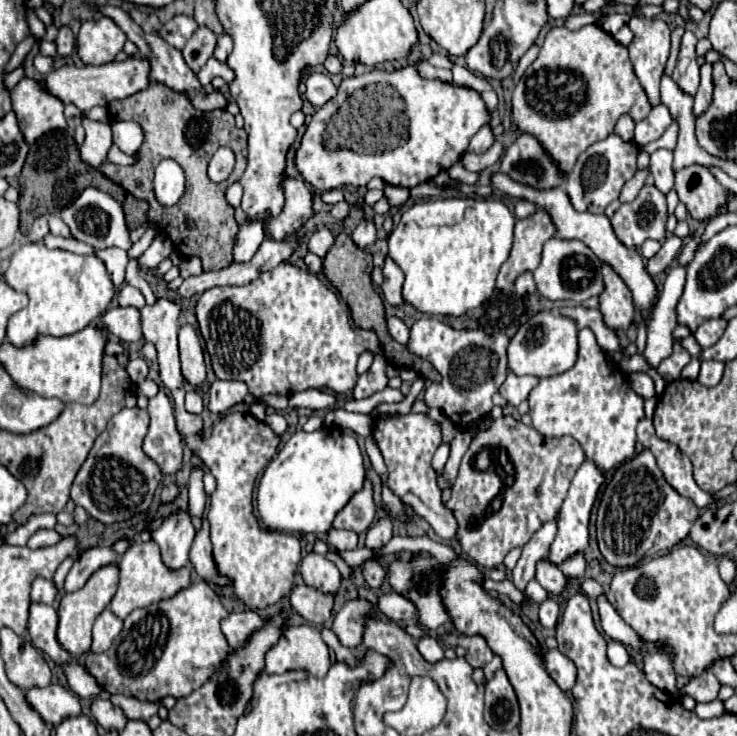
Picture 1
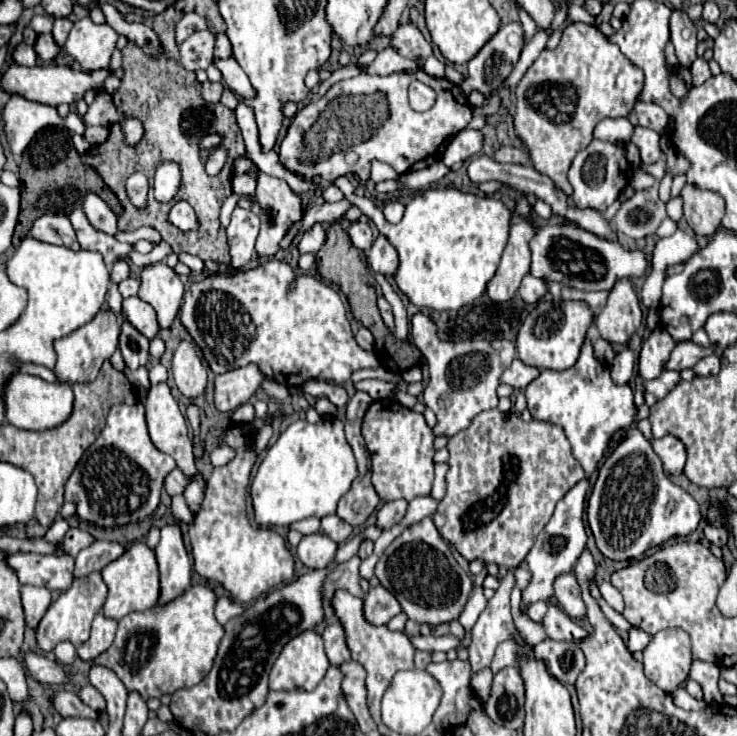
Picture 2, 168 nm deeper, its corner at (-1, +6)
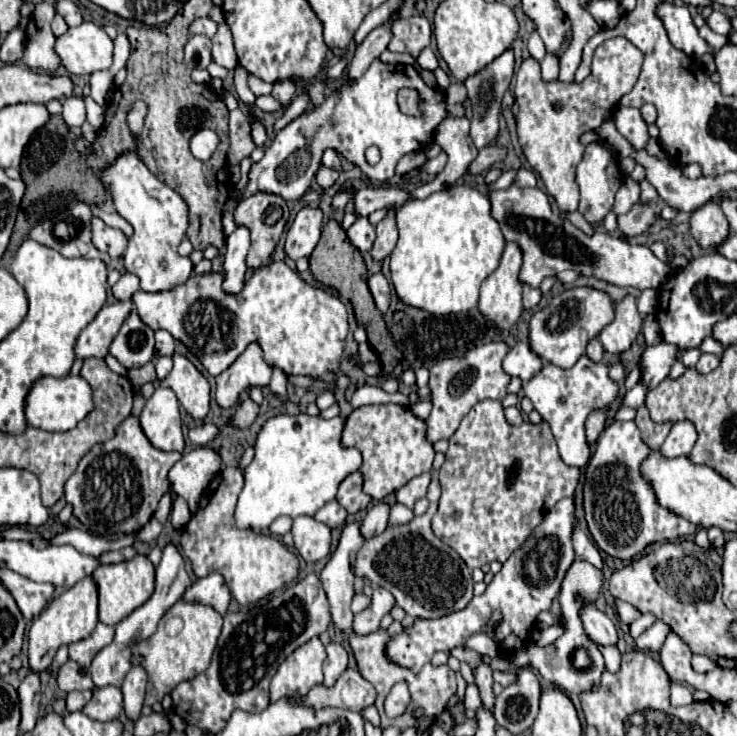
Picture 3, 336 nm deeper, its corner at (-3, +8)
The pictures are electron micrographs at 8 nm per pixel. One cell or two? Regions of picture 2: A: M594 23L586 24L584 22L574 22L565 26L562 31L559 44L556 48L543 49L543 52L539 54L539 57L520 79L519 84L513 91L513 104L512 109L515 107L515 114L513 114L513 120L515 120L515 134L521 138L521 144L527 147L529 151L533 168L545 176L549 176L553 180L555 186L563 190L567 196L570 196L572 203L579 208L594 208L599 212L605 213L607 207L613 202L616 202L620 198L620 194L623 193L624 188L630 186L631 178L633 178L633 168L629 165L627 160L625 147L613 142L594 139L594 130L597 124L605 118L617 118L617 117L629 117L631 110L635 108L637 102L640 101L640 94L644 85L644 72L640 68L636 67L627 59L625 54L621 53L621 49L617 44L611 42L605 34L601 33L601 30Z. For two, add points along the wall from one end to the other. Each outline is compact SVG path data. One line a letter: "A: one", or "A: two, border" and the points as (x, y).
A: two, border (593, 139), (574, 157), (568, 167), (567, 178), (572, 190), (571, 196)

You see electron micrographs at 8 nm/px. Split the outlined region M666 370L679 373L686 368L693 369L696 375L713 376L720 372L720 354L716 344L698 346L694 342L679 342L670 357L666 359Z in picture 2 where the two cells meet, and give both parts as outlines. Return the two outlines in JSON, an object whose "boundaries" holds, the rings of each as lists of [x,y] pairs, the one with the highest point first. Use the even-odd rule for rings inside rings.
{"boundaries":[[[[686,341],[679,342],[674,347],[670,357],[666,359],[666,370],[676,370],[679,373],[686,368],[693,368],[701,358],[710,356],[718,352],[716,344],[709,344],[709,346],[698,346],[694,342]]],[[[716,352],[714,354],[710,354],[710,356],[705,356],[701,358],[692,368],[696,375],[699,376],[713,376],[717,375],[720,372],[720,354]]]]}

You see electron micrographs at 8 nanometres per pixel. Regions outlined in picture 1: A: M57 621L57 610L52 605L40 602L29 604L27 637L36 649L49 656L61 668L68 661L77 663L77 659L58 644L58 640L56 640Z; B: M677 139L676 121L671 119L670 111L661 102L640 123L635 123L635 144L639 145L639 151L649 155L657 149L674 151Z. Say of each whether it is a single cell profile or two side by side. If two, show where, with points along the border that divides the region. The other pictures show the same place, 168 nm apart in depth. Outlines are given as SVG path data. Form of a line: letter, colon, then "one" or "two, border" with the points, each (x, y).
A: one
B: two, border (672, 120), (661, 136), (639, 146)

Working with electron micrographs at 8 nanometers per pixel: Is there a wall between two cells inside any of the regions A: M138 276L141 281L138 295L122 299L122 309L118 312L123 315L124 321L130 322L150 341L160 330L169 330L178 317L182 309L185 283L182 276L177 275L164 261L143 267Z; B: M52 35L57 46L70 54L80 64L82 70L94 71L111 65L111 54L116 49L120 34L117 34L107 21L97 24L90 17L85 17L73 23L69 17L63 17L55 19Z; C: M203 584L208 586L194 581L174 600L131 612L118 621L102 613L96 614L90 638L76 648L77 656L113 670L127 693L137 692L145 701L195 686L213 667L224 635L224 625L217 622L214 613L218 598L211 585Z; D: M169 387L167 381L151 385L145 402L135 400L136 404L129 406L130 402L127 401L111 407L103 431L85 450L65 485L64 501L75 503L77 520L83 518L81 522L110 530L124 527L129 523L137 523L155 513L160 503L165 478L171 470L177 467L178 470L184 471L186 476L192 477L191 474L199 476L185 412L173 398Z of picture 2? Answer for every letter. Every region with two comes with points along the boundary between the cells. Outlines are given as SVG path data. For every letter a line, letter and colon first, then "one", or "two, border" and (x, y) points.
A: two, border (137, 296), (146, 301), (155, 312), (157, 325), (160, 329)
B: two, border (74, 23), (64, 44), (61, 46)
C: two, border (118, 621), (112, 642), (92, 660)
D: two, border (143, 402), (147, 433), (150, 441), (159, 450), (168, 453), (174, 459), (176, 466)

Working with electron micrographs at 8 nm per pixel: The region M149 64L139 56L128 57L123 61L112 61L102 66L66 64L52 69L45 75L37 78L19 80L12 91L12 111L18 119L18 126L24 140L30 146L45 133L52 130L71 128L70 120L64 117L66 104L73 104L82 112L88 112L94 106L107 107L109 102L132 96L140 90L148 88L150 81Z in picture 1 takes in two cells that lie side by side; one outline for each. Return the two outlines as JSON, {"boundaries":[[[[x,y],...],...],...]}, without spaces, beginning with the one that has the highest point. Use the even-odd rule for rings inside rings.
{"boundaries":[[[[139,56],[128,57],[123,61],[112,61],[102,66],[66,64],[52,72],[37,77],[42,86],[56,96],[62,103],[73,104],[82,112],[88,112],[94,106],[107,107],[109,102],[132,96],[148,88],[150,81],[149,64]]],[[[23,77],[10,96],[18,126],[30,146],[49,131],[70,130],[71,122],[64,117],[65,104],[48,93],[38,78]]]]}

